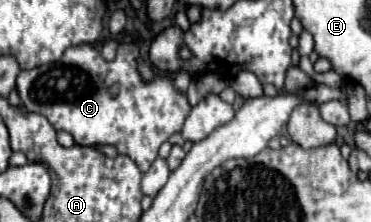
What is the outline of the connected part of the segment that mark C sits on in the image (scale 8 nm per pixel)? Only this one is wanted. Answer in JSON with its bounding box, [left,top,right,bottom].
[17,43,191,173]

